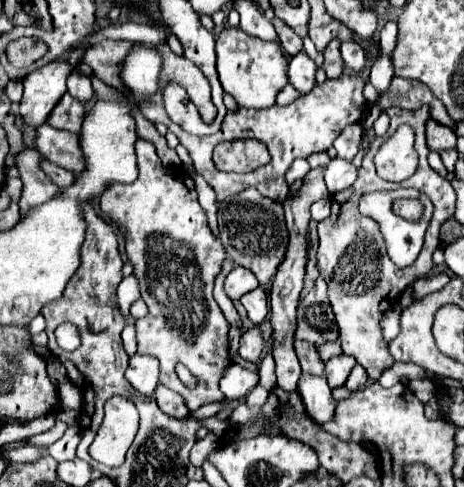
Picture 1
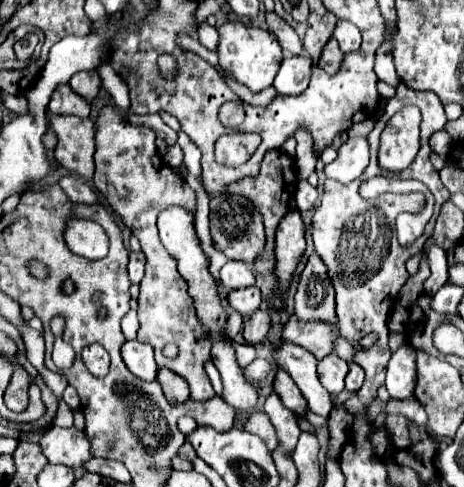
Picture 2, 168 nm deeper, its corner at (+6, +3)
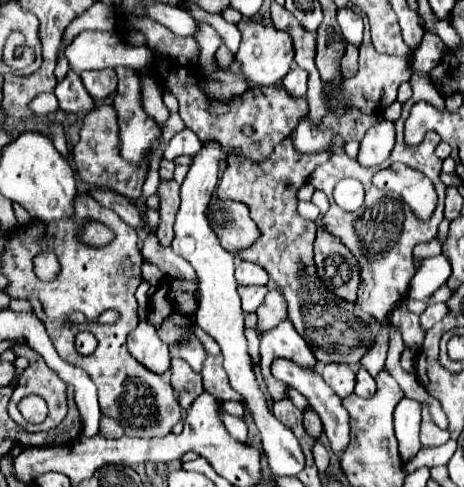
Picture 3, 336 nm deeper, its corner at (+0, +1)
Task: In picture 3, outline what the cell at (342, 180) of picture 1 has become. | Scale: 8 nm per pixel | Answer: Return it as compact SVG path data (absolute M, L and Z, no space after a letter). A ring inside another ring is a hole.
M382 119L380 123L376 123L374 127L370 127L364 135L364 139L360 141L360 153L358 153L358 161L364 167L372 167L372 165L382 165L388 157L390 151L396 143L396 129L392 121Z

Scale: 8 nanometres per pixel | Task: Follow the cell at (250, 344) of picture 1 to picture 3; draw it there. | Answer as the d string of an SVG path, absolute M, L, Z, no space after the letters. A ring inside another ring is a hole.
M278 289L268 291L264 303L258 307L258 331L264 333L268 329L272 329L274 325L278 325L280 321L286 319L288 311L286 311L286 299L282 297L282 293Z

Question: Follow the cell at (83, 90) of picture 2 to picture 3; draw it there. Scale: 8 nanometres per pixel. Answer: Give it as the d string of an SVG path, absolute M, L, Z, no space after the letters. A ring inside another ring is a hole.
M100 69L100 71L82 71L80 73L84 87L94 99L106 99L116 91L116 73L114 69Z

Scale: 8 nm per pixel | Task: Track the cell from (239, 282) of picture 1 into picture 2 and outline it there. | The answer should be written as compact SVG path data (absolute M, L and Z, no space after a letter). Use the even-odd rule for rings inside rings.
M228 261L222 269L220 269L220 281L226 289L242 289L242 287L250 287L254 285L254 275L250 271L250 267L242 261Z

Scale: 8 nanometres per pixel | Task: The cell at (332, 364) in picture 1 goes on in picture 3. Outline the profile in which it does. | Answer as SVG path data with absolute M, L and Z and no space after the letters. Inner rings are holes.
M328 363L322 367L322 377L342 399L354 391L354 369L350 365Z

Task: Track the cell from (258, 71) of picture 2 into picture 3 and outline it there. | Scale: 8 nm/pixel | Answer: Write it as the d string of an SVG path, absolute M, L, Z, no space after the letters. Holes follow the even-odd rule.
M246 19L238 23L238 29L242 31L242 43L236 53L236 61L240 61L242 73L248 77L248 81L256 85L274 85L282 81L284 75L290 71L294 59L294 47L290 35L274 29L272 25L262 25L260 21L246 21Z

